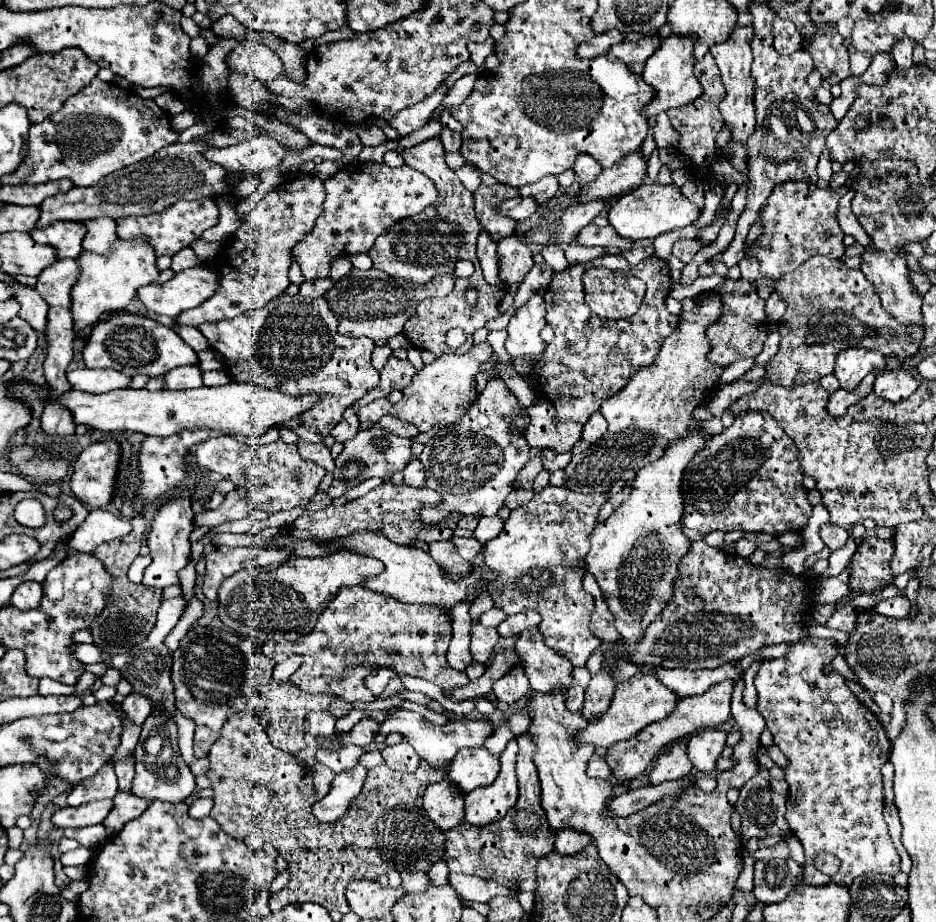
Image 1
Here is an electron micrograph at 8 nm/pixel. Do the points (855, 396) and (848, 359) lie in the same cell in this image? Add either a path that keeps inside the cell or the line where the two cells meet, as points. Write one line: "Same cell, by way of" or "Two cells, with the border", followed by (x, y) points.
Two cells, with the border (840, 387), (843, 388), (843, 390), (853, 391), (865, 379), (865, 376), (868, 376), (870, 373), (877, 372)

